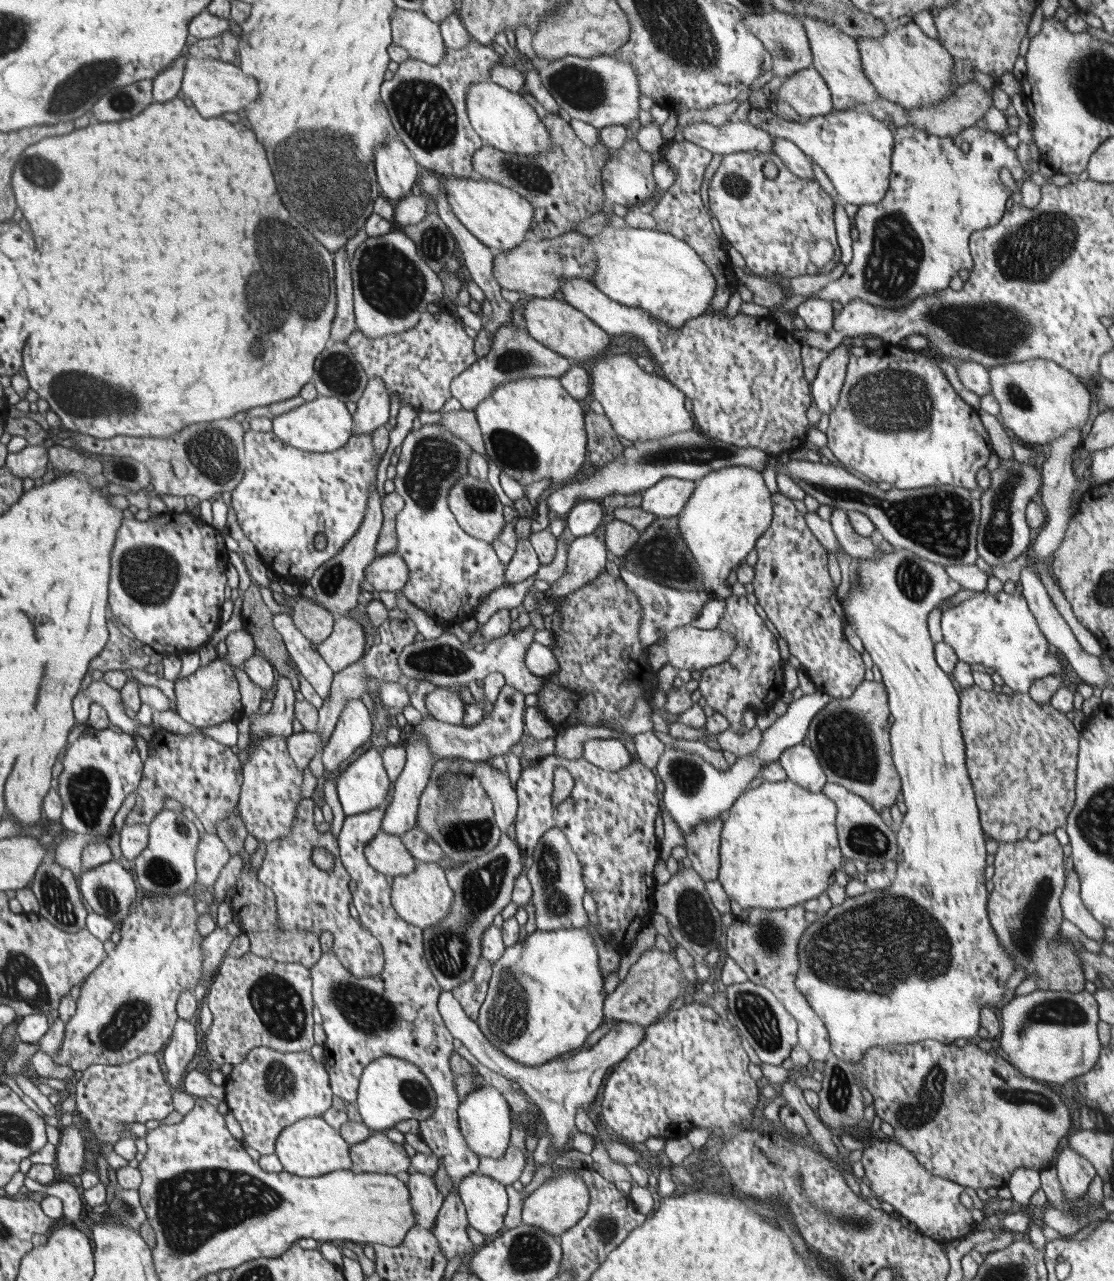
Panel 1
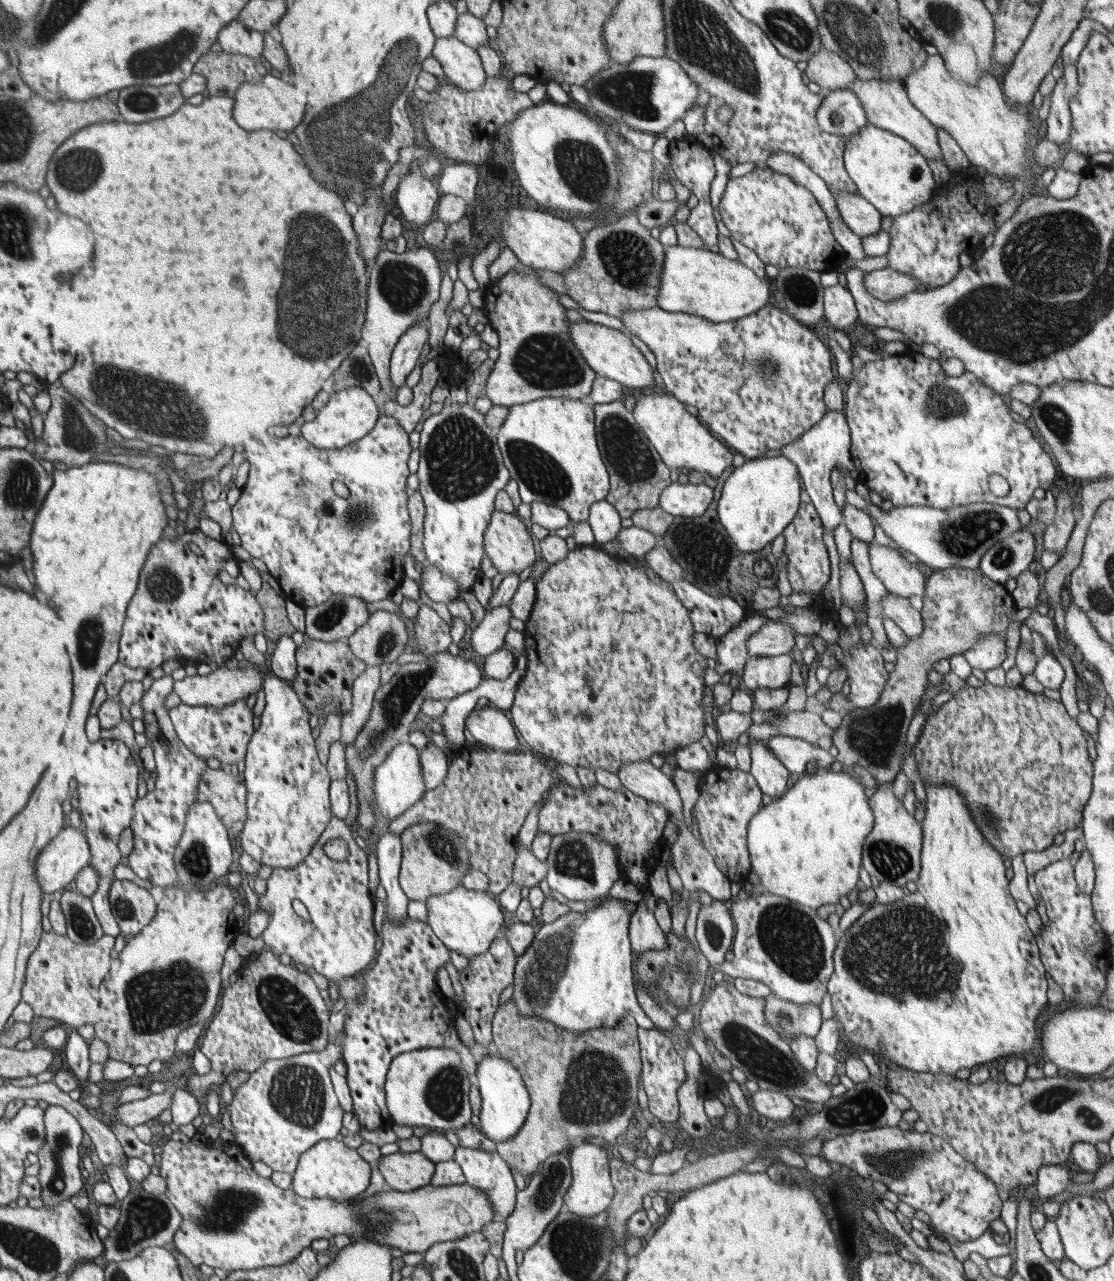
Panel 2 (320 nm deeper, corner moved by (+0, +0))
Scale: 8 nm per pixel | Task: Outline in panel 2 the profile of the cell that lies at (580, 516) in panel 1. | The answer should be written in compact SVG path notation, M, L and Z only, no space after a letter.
M606 499L594 503L589 510L587 523L595 536L595 544L610 542L615 539L622 520L621 514Z

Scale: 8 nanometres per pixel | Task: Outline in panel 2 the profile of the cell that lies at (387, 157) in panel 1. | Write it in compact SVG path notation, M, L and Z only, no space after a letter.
M412 167L410 173L402 177L400 186L393 194L397 213L408 222L424 229L432 221L434 208L438 206L438 190L430 179L424 178L418 167Z

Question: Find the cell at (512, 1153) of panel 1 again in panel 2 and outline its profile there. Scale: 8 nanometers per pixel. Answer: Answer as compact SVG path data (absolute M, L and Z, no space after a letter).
M509 999L499 1005L492 1026L491 1047L494 1053L520 1071L531 1098L529 1113L520 1130L512 1138L495 1145L496 1151L511 1169L518 1169L524 1176L535 1173L549 1156L573 1148L584 1138L602 1136L613 1143L629 1129L631 1120L641 1109L638 1104L638 1080L643 1065L640 1060L639 1026L632 1015L620 1019L614 1028L598 1027L576 1034L539 1016L521 1015L516 1003Z

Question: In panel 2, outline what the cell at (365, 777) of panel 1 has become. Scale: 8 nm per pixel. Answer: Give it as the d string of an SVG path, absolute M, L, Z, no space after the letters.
M409 742L394 747L387 759L375 771L375 815L388 819L396 819L404 815L408 809L415 807L427 793L424 778L422 778L422 763L420 750Z

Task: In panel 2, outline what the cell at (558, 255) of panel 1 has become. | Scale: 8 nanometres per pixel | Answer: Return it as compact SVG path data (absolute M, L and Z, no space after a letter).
M627 213L613 221L604 222L602 226L591 228L584 236L583 255L574 268L562 272L566 280L567 295L580 308L590 312L603 312L620 319L622 312L657 307L656 293L660 291L661 272L665 261L665 247L650 235L649 229L643 227L635 213Z

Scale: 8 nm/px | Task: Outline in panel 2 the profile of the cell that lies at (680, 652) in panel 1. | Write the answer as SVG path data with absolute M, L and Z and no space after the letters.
M768 620L758 632L749 636L747 649L750 658L771 658L790 654L796 646L796 632L781 621Z

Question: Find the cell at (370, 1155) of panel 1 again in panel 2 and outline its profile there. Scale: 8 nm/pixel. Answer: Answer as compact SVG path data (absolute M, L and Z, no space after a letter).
M398 1151L381 1157L379 1169L387 1188L410 1192L432 1184L437 1164L424 1153Z

